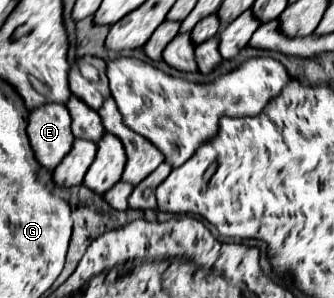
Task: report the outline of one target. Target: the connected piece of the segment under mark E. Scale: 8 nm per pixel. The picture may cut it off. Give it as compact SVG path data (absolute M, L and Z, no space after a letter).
M43 104L31 110L27 118L27 136L37 162L47 170L55 170L73 146L67 108L63 104Z

